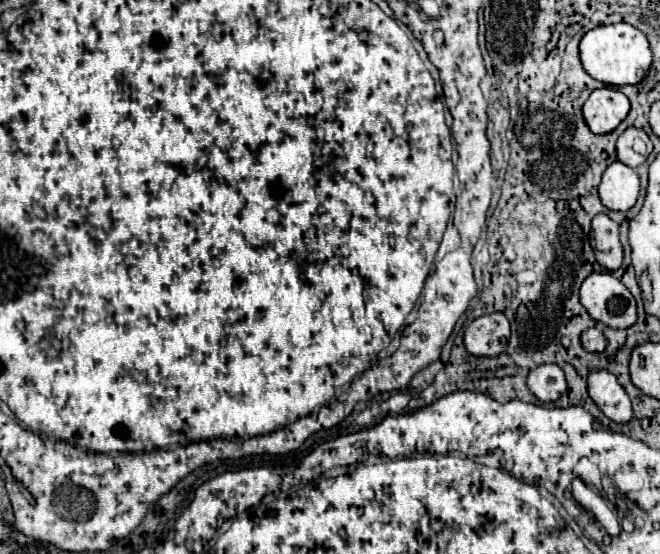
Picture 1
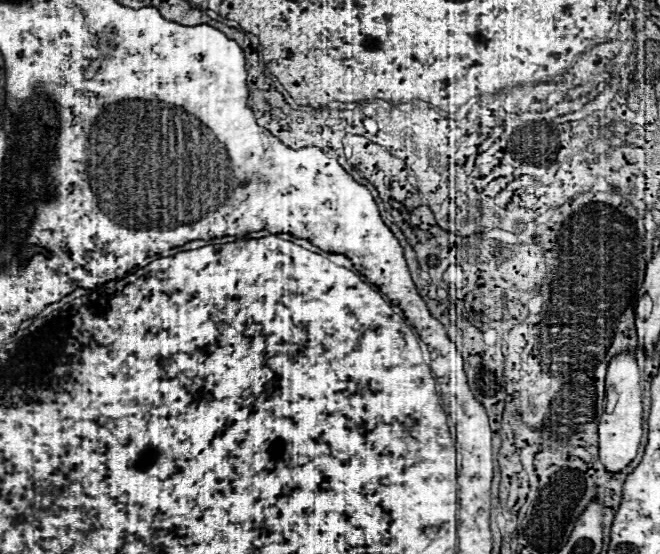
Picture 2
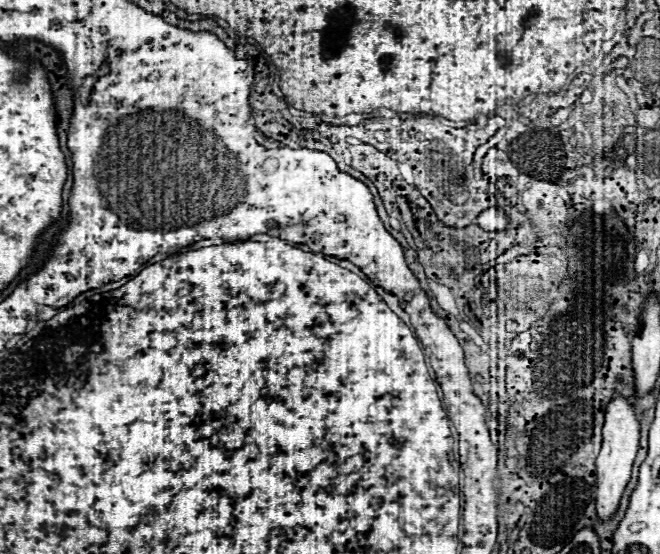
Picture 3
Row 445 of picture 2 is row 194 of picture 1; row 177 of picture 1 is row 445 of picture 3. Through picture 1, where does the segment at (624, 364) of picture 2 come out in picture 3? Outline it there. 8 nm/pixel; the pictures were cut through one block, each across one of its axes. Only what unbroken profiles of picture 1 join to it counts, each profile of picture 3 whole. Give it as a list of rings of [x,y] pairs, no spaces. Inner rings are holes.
[[[616,396],[608,408],[606,408],[606,424],[604,424],[604,440],[602,450],[596,458],[596,512],[602,522],[608,522],[618,506],[622,492],[626,484],[630,482],[630,470],[638,452],[638,440],[640,440],[640,424],[634,416],[634,408],[626,398]]]

